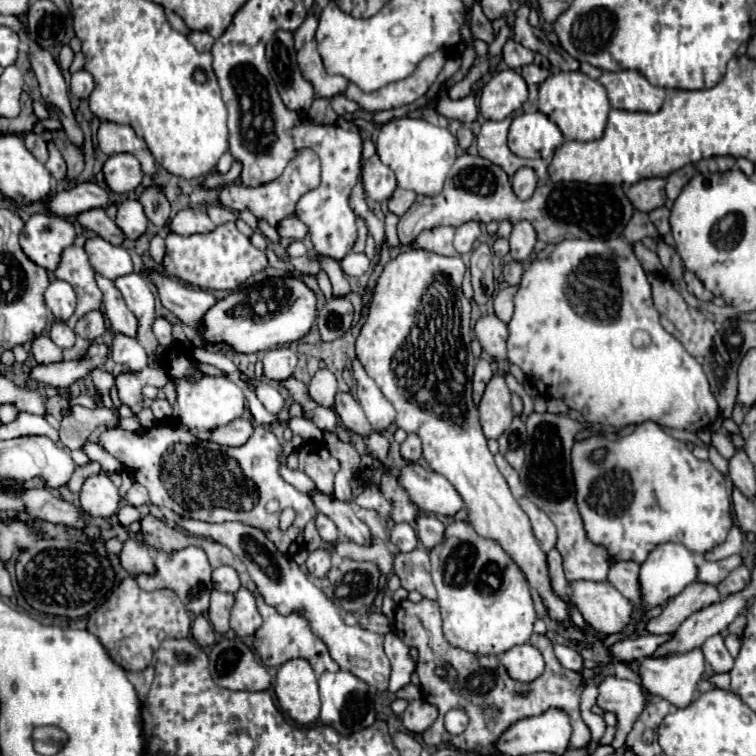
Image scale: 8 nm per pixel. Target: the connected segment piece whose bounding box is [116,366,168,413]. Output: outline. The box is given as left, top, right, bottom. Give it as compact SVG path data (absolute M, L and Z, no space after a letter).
M147 366L136 372L135 375L118 375L116 387L120 393L120 401L124 405L128 405L132 413L138 413L144 407L142 405L142 387L150 383L166 385L167 382L167 376Z

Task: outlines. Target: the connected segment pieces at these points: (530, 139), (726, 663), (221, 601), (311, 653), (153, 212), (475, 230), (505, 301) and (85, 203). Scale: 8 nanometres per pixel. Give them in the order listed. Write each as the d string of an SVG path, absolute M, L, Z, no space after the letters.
M522 113L510 125L508 147L518 157L536 159L548 157L556 147L564 143L564 137L556 123L552 123L544 113Z
M714 635L714 637L706 639L706 643L702 645L702 651L704 651L706 661L712 665L712 669L716 673L730 673L730 669L734 665L734 659L728 653L728 649L724 647L724 639L720 635Z
M212 591L210 597L210 609L208 609L208 619L214 625L218 633L226 633L228 619L230 619L230 609L234 605L234 595L232 593L222 593L222 591Z
M258 597L258 611L262 615L262 627L256 631L254 635L254 649L258 651L260 659L264 665L268 667L280 667L282 663L290 661L290 659L296 659L296 657L302 657L306 661L310 661L312 669L316 675L322 675L326 669L330 669L332 665L332 671L338 671L340 667L330 659L330 653L328 653L328 647L316 637L312 635L308 623L300 617L300 615L290 615L290 617L282 617L274 607L266 605L260 597Z
M150 185L142 191L142 195L138 197L138 201L142 203L144 211L146 211L146 217L158 225L158 227L164 227L168 225L168 217L170 217L170 203L162 191L162 187L158 185Z
M470 221L470 223L464 223L460 227L456 227L456 237L454 237L454 247L458 253L468 253L474 245L474 241L478 239L480 235L480 223L476 221Z
M504 287L496 297L494 297L494 311L496 317L504 323L508 323L512 319L514 313L514 295L516 295L518 287Z
M78 183L70 189L54 193L48 197L48 207L52 213L62 217L74 217L88 209L104 207L110 201L110 191L96 183Z

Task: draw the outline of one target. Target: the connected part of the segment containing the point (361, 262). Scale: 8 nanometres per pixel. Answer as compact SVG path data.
M350 253L342 263L342 271L350 277L360 277L370 269L370 259L364 253Z

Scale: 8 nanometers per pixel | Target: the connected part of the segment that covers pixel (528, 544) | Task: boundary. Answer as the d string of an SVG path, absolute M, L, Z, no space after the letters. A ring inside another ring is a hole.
M410 249L392 259L376 281L374 299L356 341L356 353L366 373L394 405L396 425L406 433L416 433L422 439L424 459L430 469L444 475L456 487L466 503L470 525L476 529L476 533L486 539L494 539L512 557L512 561L524 571L530 587L542 597L550 619L564 623L570 617L570 603L560 599L552 589L546 553L540 549L532 533L528 515L512 497L504 475L498 473L494 455L490 453L480 427L478 409L472 403L472 373L476 359L470 351L470 301L462 293L462 277L464 263L460 257L442 257L424 249Z

